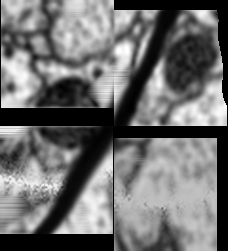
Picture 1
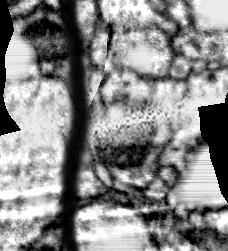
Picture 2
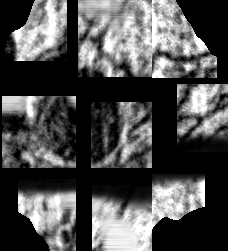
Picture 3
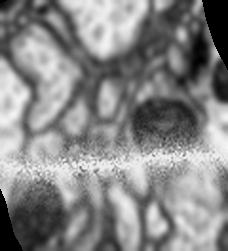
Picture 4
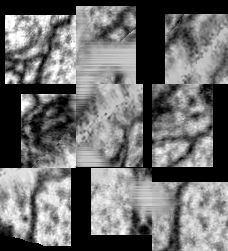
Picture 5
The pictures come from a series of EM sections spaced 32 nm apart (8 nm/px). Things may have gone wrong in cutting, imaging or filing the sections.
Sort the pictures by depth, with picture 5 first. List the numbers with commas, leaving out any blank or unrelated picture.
5, 3, 4, 1, 2

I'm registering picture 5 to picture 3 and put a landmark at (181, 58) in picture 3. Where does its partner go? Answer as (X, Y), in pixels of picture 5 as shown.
(105, 29)

